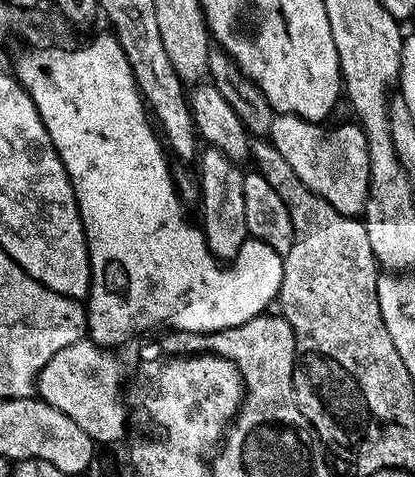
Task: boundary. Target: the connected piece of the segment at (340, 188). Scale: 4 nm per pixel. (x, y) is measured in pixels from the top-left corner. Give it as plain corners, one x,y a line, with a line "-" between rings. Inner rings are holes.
277,113
272,119
272,132
270,141
272,145
282,152
286,164
294,168
294,172
312,190
318,191
320,197
325,198
335,210
344,214
359,211
368,201
368,177
370,176
370,156
366,136
359,125
332,126
327,130
327,125
308,121
306,118
297,118
295,114

